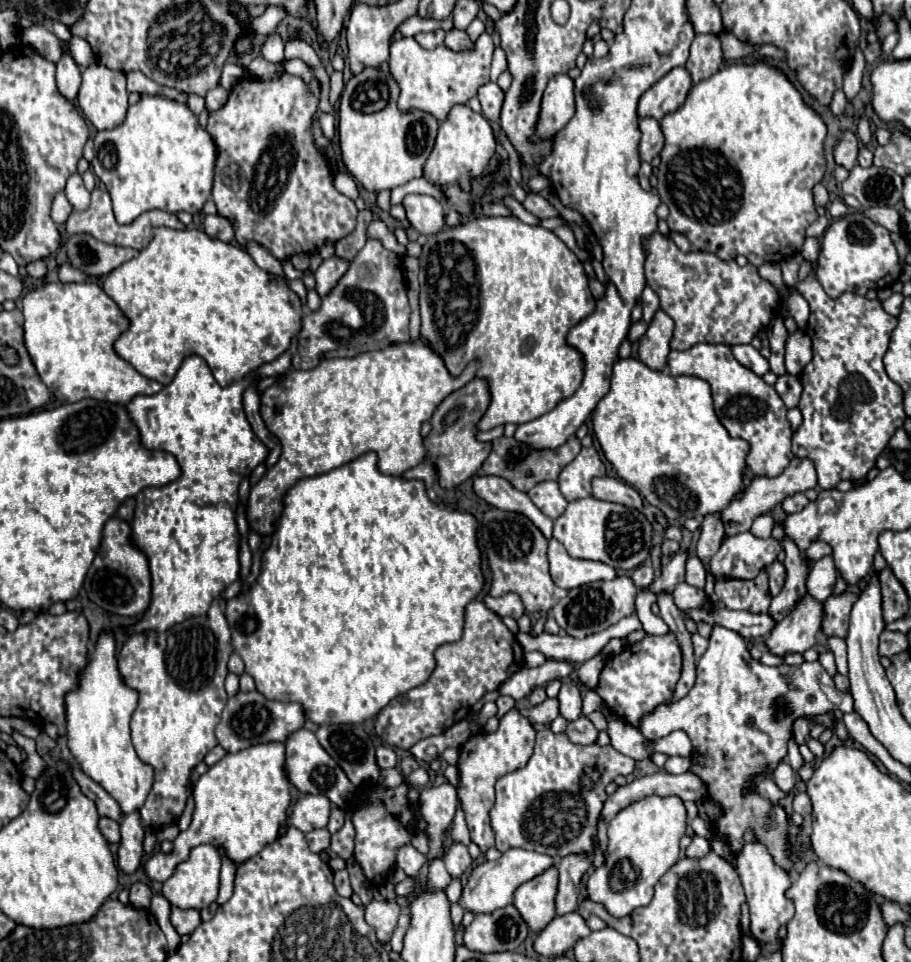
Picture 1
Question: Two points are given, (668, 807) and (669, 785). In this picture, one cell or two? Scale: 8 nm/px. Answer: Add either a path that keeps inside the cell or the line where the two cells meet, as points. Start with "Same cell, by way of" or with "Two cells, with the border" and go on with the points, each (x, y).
Two cells, with the border (609, 822), (620, 810), (623, 810), (630, 804), (634, 804), (638, 800), (648, 798), (648, 796), (677, 796), (683, 801)

